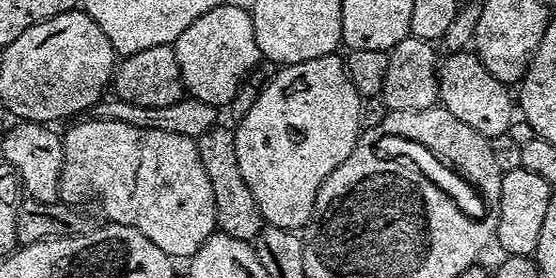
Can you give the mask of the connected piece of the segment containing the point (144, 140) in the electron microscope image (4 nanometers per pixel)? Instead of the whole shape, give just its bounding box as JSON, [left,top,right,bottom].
[60,120,217,257]

